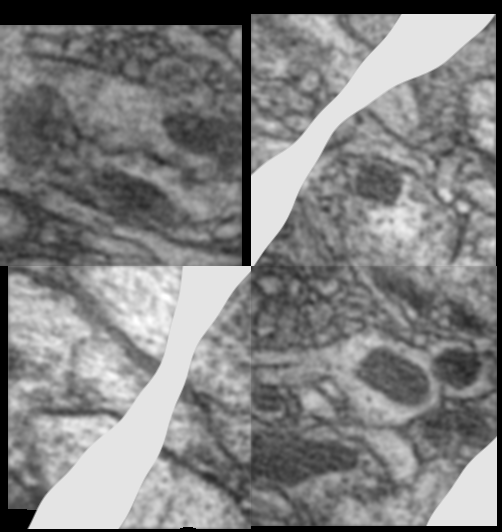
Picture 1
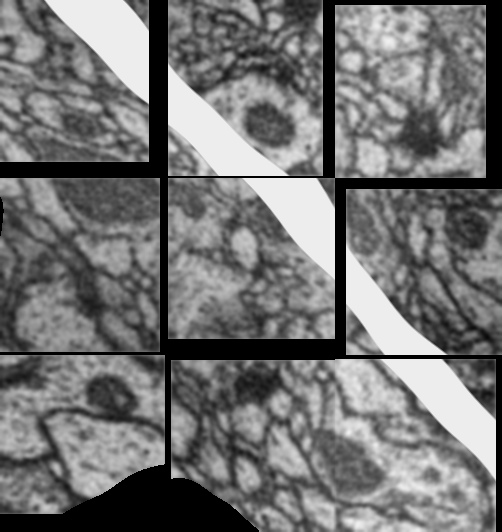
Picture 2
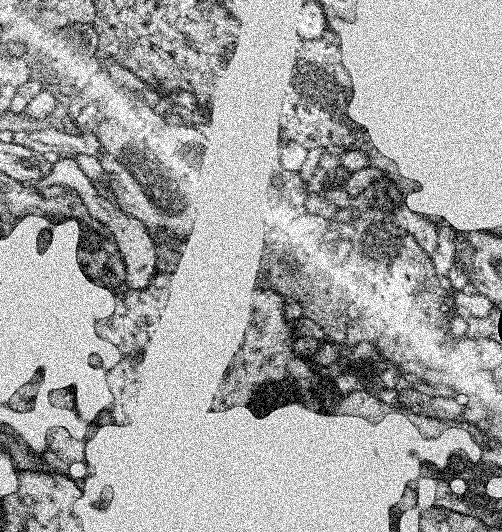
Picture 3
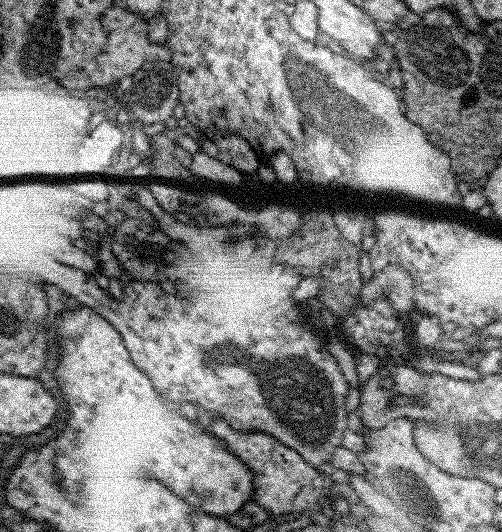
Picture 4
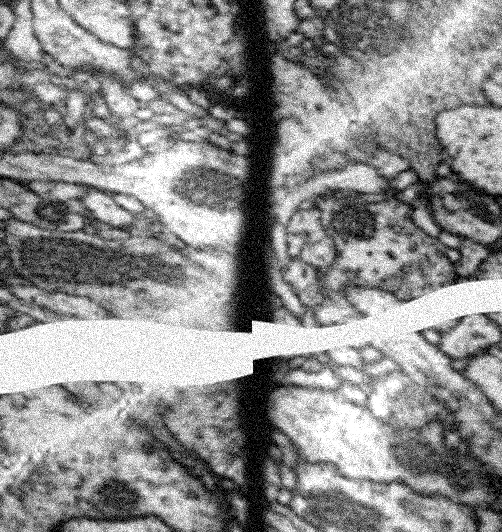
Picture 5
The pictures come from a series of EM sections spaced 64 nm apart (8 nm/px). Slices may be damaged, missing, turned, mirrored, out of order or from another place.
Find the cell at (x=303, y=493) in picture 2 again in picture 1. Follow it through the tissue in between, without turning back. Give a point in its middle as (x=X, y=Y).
(x=103, y=243)

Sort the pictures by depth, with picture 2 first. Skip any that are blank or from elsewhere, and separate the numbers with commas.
2, 5, 1, 3, 4

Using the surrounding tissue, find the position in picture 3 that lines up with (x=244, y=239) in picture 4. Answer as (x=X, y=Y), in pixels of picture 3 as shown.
(x=158, y=238)

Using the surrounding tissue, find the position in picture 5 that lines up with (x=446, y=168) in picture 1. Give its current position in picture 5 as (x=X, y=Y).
(x=426, y=200)

